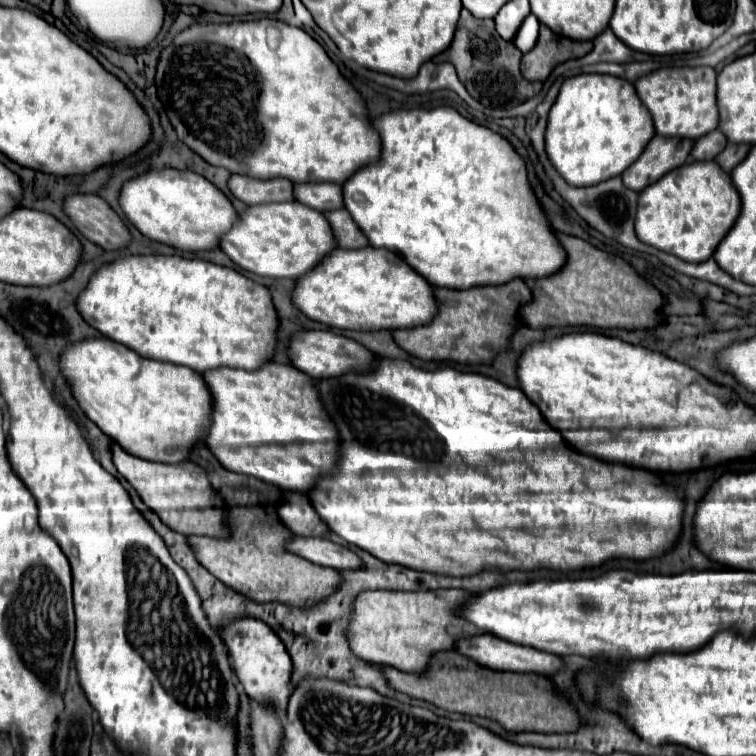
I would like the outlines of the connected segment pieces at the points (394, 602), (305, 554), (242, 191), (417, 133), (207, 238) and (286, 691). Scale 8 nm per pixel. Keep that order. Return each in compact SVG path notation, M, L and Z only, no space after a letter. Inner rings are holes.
M426 590L426 592L362 592L354 602L348 628L350 648L358 658L374 664L400 668L404 672L424 672L432 652L454 650L460 638L484 634L468 620L456 616L456 608L466 604L474 592L468 590Z
M296 538L288 544L288 548L310 562L334 570L352 570L360 568L362 564L362 560L352 550L324 538Z
M234 174L228 182L232 194L244 204L268 204L268 202L294 202L294 184L286 178L258 180L250 176Z
M434 108L434 110L398 110L392 114L382 114L380 118L374 120L376 130L380 132L382 138L382 158L380 162L374 162L362 170L358 170L346 184L344 184L344 206L352 214L354 222L360 226L360 230L366 234L372 246L376 248L388 248L402 256L420 276L424 276L432 286L438 288L474 288L476 284L502 284L504 280L514 280L514 278L528 278L528 276L550 276L564 264L564 250L560 244L556 244L556 236L552 236L550 220L546 218L546 212L542 204L538 202L530 182L528 182L528 172L526 172L526 162L524 158L514 150L514 146L500 134L492 132L486 126L474 124L460 116L452 108Z
M160 170L148 172L124 184L120 206L128 220L148 238L168 244L182 252L200 252L220 248L220 236L236 224L238 212L232 202L212 182L194 172Z
M238 618L222 626L220 636L224 640L224 646L228 648L228 656L232 660L232 668L244 686L246 694L262 704L278 704L280 708L286 708L288 698L292 694L290 690L290 670L292 662L290 656L280 642L280 638L258 618Z

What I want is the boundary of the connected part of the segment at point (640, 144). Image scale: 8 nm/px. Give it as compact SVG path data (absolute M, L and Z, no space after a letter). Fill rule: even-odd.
M580 74L564 80L550 110L546 152L568 184L588 186L620 176L638 160L654 134L648 108L636 100L632 82L608 74Z

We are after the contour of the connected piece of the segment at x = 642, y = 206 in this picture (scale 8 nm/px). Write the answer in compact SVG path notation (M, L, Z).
M712 160L712 162L688 162L666 176L662 176L656 184L650 184L642 190L638 200L638 212L636 212L636 234L642 242L664 250L668 254L674 254L688 262L700 262L708 260L720 240L728 234L728 228L736 222L736 216L740 214L740 196L736 196L736 188L732 188L732 180L728 180L728 174Z

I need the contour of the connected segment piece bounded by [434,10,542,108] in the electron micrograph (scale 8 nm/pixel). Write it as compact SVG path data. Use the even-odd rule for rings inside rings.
M462 10L452 44L442 54L438 54L434 58L434 62L448 60L450 64L454 64L456 66L456 72L460 76L460 82L468 88L468 94L472 98L476 98L480 104L484 104L488 108L514 108L514 106L526 102L528 98L532 98L534 94L538 94L540 88L542 88L540 82L528 82L522 76L522 72L520 72L520 58L522 58L522 52L512 42L506 42L506 40L502 40L498 36L492 20L476 20L476 18L470 16L468 10Z

